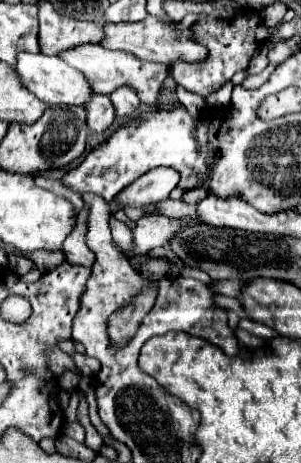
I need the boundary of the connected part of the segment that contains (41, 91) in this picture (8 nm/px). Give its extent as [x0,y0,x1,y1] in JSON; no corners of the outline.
[16,51,92,105]

